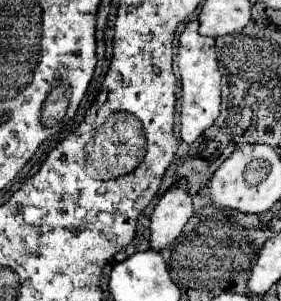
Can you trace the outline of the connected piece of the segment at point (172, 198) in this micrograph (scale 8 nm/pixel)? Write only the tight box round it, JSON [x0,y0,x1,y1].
[151,180,193,248]

